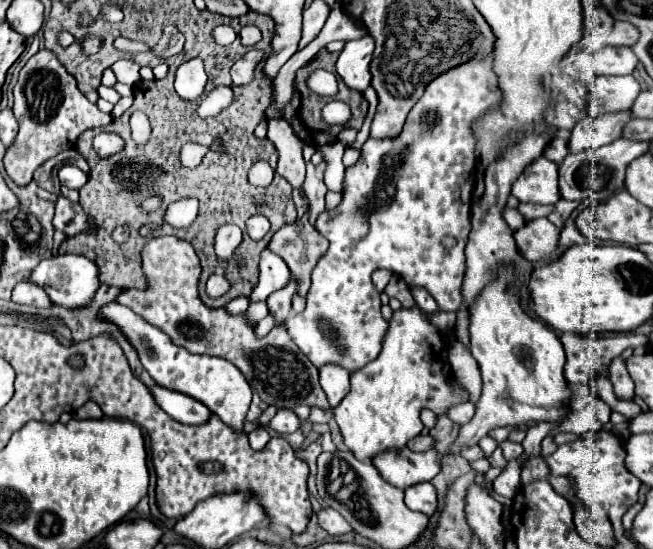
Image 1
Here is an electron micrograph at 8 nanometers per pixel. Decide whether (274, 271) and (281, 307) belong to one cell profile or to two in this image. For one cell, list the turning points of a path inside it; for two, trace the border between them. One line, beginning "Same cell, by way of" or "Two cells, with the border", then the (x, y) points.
Two cells, with the border (266, 302), (273, 292), (287, 285), (290, 277), (292, 277)

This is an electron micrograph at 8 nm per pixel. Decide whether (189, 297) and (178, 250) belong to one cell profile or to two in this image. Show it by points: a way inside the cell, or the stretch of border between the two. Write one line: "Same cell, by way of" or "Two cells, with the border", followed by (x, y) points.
Same cell, by way of (178, 276)

